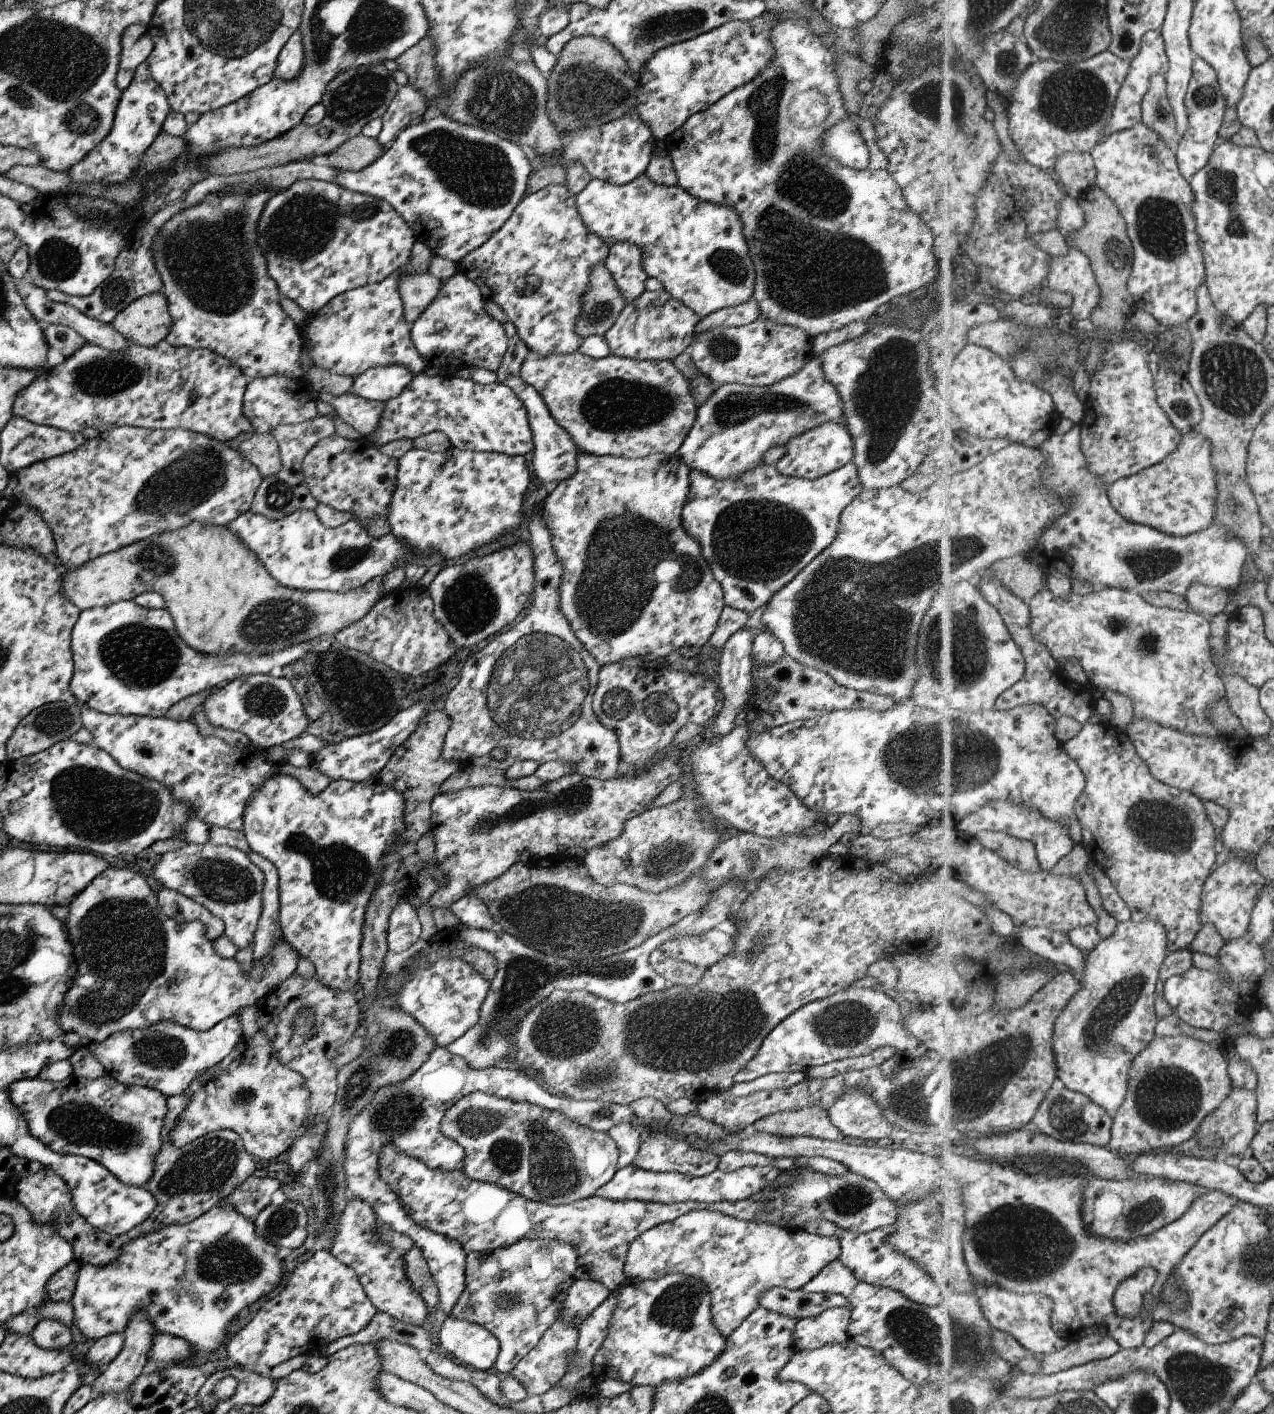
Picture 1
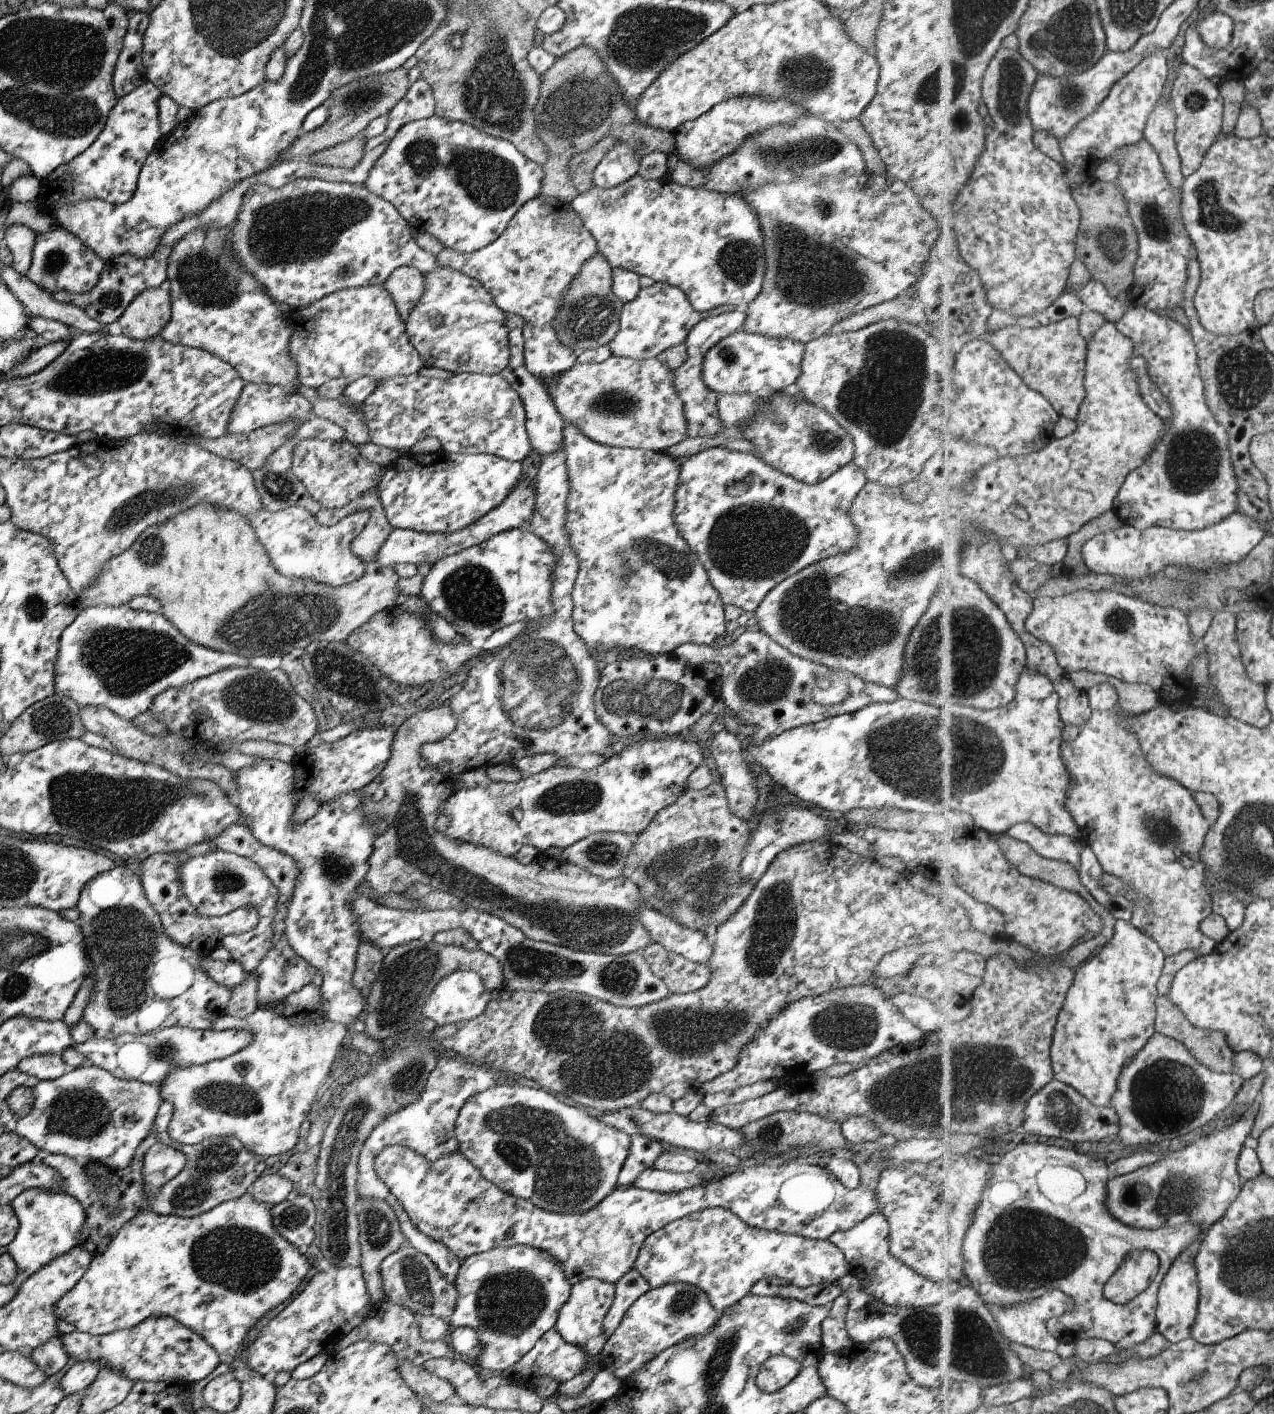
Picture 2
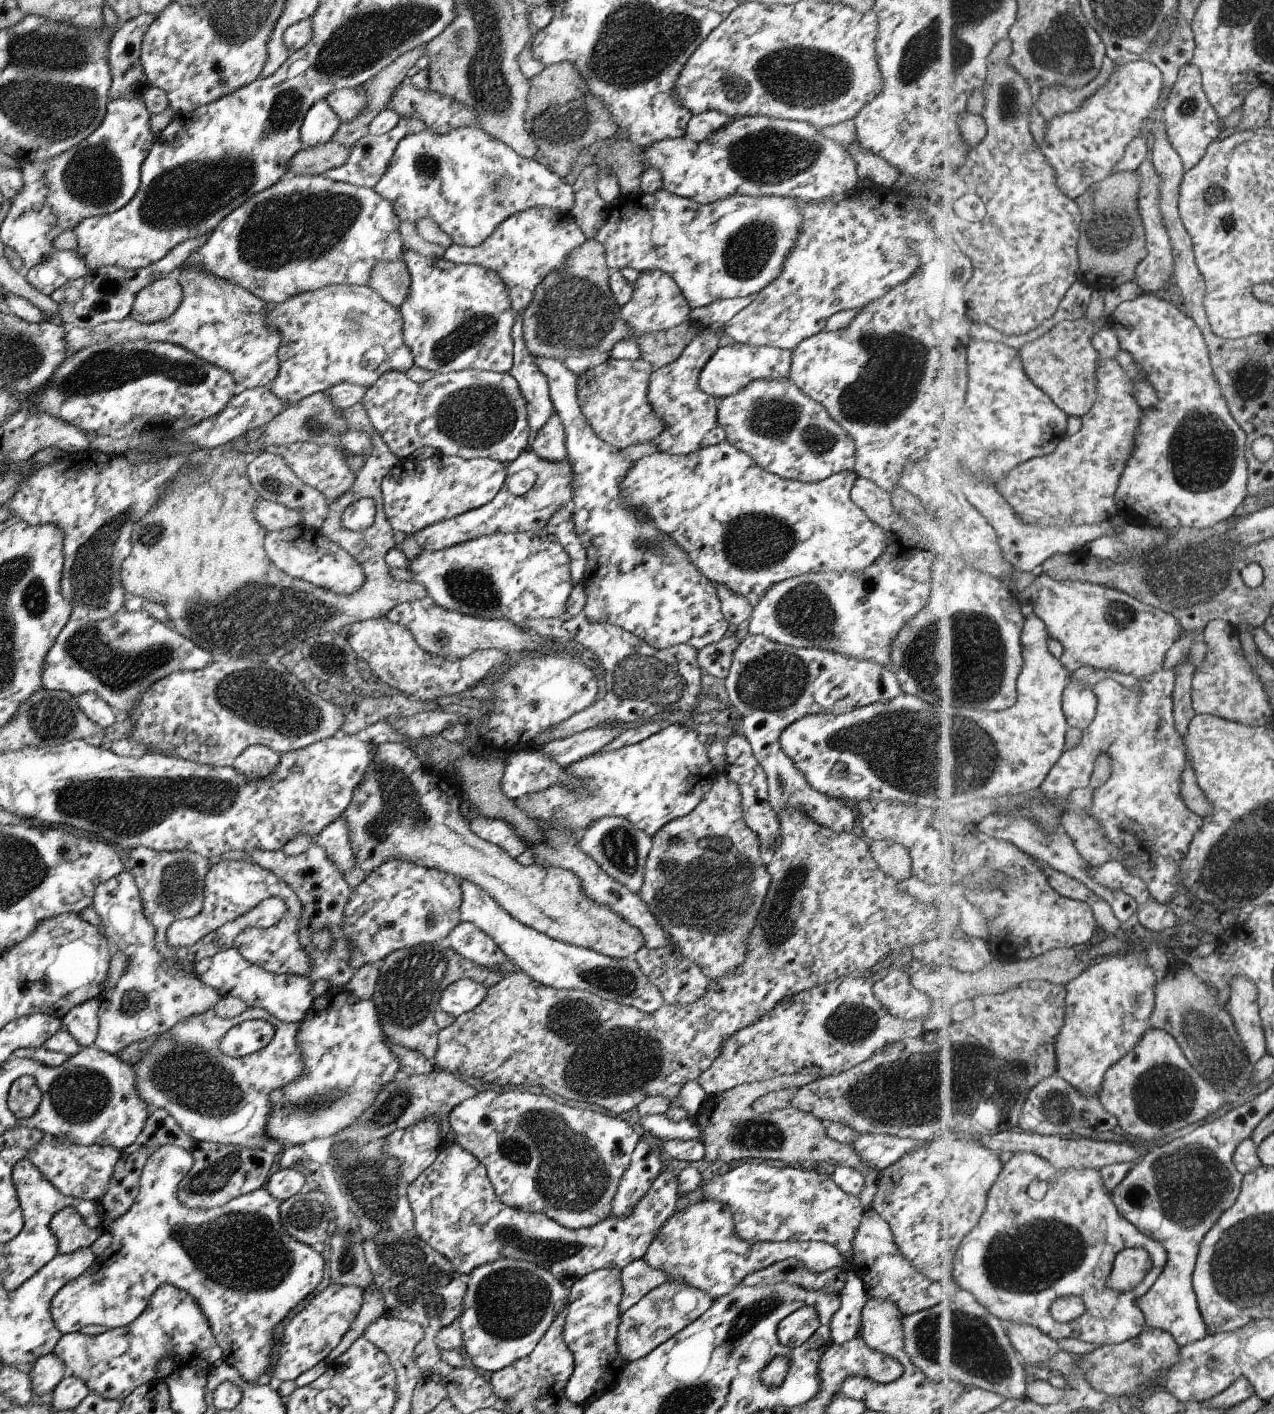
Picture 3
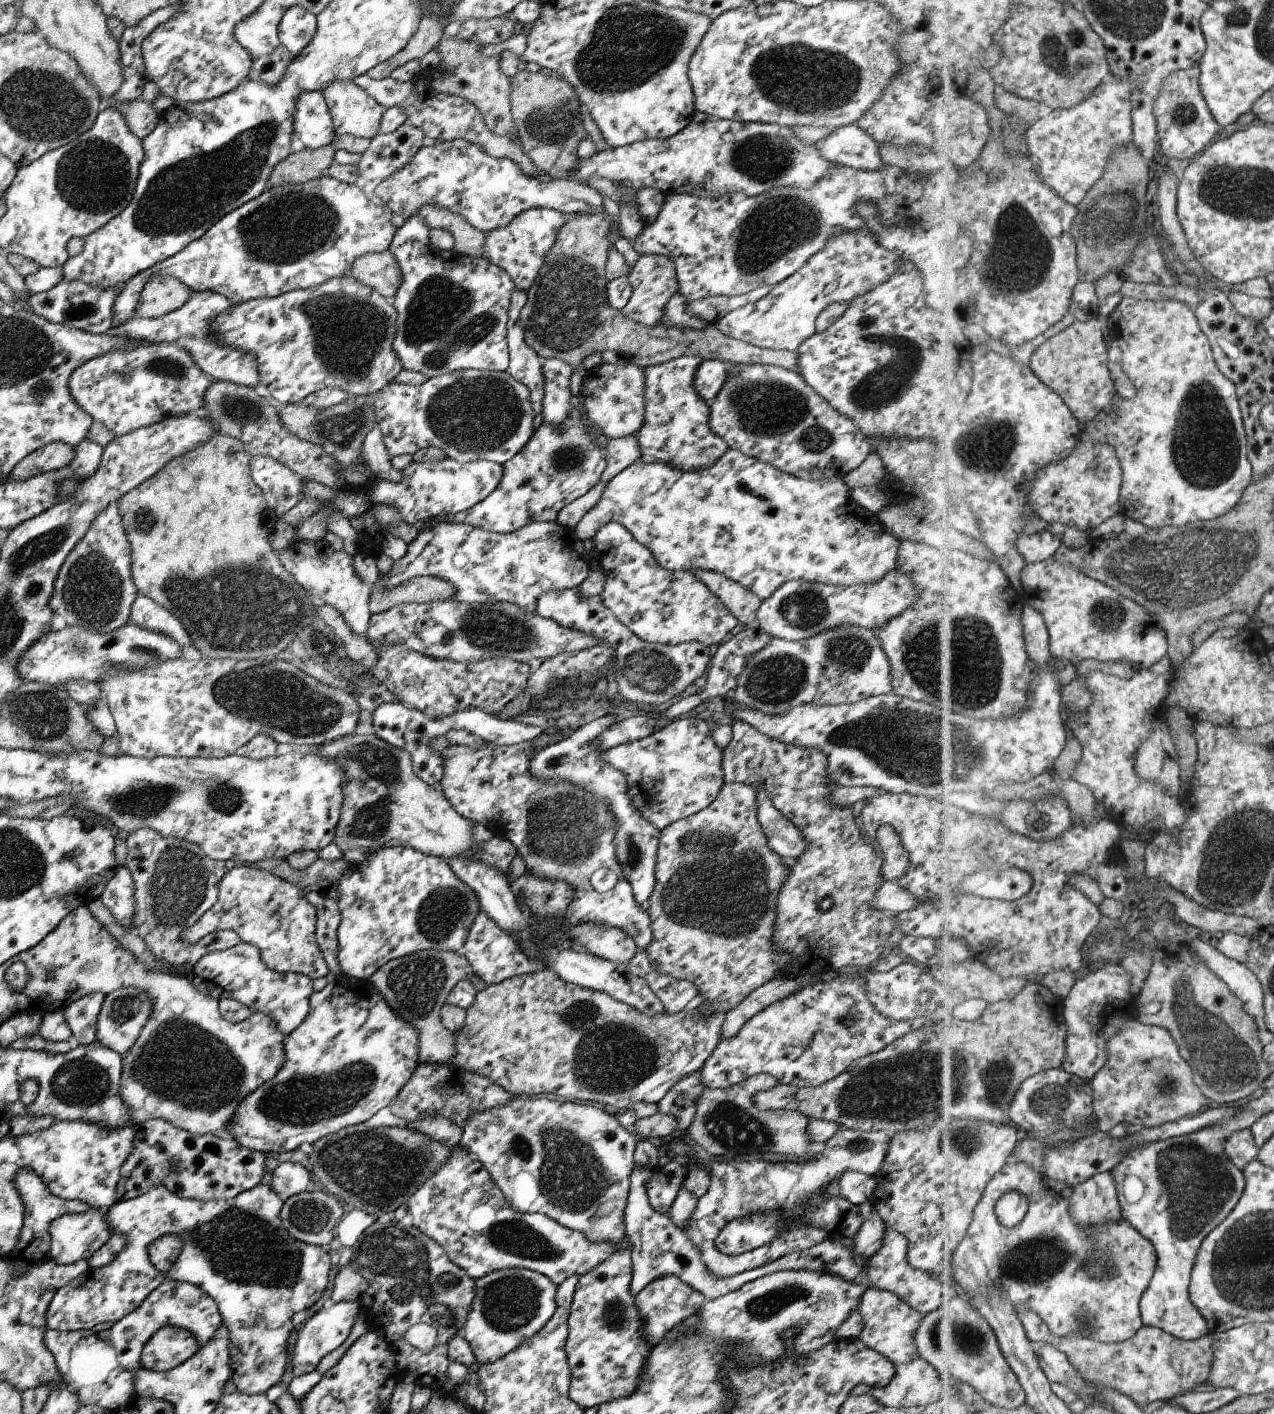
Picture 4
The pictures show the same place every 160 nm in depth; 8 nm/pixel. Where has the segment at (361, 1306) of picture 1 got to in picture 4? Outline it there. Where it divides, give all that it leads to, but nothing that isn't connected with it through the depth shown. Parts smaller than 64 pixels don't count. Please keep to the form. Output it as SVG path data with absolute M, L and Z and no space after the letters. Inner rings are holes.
M359 1301L328 1302L311 1318L305 1319L297 1332L296 1342L293 1344L293 1354L287 1366L286 1379L315 1371L321 1358L335 1350L347 1338L360 1309Z

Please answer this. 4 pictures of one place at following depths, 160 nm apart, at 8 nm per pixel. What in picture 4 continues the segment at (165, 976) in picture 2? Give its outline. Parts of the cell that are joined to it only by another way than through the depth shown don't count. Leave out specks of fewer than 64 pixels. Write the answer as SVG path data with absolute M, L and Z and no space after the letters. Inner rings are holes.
M117 867L113 878L110 878L101 891L99 898L110 910L115 920L122 926L131 928L134 912L134 886L132 876L125 867ZM121 987L106 993L96 1020L96 1041L123 1056L138 1037L149 1016L150 1002L144 991L133 987Z

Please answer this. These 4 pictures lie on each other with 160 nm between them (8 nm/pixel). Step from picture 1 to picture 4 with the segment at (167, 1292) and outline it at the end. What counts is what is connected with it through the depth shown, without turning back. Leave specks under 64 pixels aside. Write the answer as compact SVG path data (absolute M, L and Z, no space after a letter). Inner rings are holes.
M261 1183L228 1200L205 1202L184 1199L169 1192L163 1185L157 1185L132 1199L113 1203L106 1210L106 1221L112 1234L119 1233L126 1238L125 1246L122 1246L113 1262L96 1269L88 1268L55 1291L45 1311L46 1328L69 1332L89 1330L99 1322L117 1322L135 1310L159 1282L185 1281L198 1286L215 1301L222 1324L228 1330L230 1381L233 1386L241 1394L264 1394L273 1384L285 1383L289 1364L287 1340L293 1328L291 1316L307 1310L319 1300L327 1286L327 1276L333 1271L328 1253L320 1246L292 1239L285 1227L281 1226L281 1207L282 1201L274 1190ZM172 1232L179 1235L181 1250L171 1268L159 1274L148 1259L148 1244L158 1236Z

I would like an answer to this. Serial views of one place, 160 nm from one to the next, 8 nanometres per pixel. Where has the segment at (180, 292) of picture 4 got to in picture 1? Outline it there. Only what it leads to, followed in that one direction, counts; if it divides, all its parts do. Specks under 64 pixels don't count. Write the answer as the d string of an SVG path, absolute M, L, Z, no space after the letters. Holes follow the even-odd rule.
M161 292L136 298L112 320L112 327L127 342L155 346L169 332L172 320Z

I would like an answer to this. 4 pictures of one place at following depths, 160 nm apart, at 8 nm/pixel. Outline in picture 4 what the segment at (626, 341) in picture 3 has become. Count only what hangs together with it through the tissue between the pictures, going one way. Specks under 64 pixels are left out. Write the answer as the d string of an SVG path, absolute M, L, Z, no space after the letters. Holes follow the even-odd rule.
M642 254L638 256L625 277L632 288L632 293L625 306L620 310L621 314L642 325L650 327L657 325L663 314L665 303L678 290L673 261L663 255Z

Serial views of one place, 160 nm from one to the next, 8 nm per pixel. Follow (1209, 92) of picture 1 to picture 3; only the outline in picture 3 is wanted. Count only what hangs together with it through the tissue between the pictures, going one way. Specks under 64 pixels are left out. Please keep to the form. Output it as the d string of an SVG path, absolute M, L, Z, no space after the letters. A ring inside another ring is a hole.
M1189 63L1189 66L1183 66L1179 70L1177 80L1169 92L1167 106L1163 109L1163 118L1165 135L1181 155L1186 170L1192 169L1219 138L1221 126L1224 125L1215 107L1207 100L1201 69L1195 63Z

